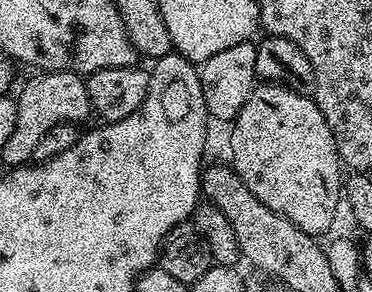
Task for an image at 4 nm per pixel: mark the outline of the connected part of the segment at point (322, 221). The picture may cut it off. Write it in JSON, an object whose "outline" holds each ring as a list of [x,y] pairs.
{"outline":[[[259,83],[251,92],[251,98],[241,107],[231,129],[231,158],[229,164],[235,173],[269,211],[277,211],[289,223],[293,223],[309,236],[318,238],[327,233],[335,221],[335,212],[341,207],[341,162],[333,131],[321,115],[314,97],[297,95],[297,91],[274,83]]]}

